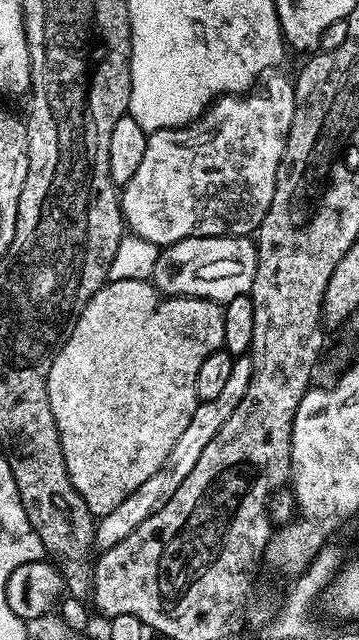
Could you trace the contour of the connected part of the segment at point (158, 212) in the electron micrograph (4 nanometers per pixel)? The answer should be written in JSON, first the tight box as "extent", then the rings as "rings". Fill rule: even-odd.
{"extent":[119,73,296,248],"rings":[[[269,73],[262,85],[251,92],[216,99],[189,126],[149,133],[142,165],[119,191],[120,211],[135,237],[163,248],[187,237],[252,236],[259,231],[270,200],[274,200],[278,164],[294,120],[296,88],[291,77],[280,73]]]}

